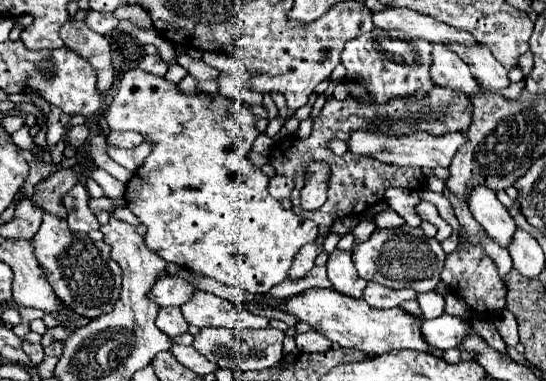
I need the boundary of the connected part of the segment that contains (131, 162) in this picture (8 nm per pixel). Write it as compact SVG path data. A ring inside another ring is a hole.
M144 141L142 145L132 149L118 149L118 147L114 147L114 145L108 143L108 155L116 163L124 165L130 171L136 171L144 163L144 157L150 155L150 151L152 151L152 143L150 141Z

